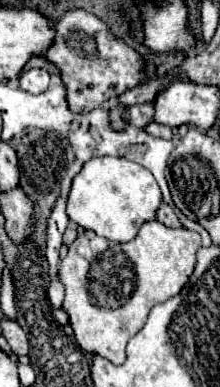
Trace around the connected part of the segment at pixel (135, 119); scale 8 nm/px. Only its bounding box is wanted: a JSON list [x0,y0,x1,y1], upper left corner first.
[129,100,155,128]

